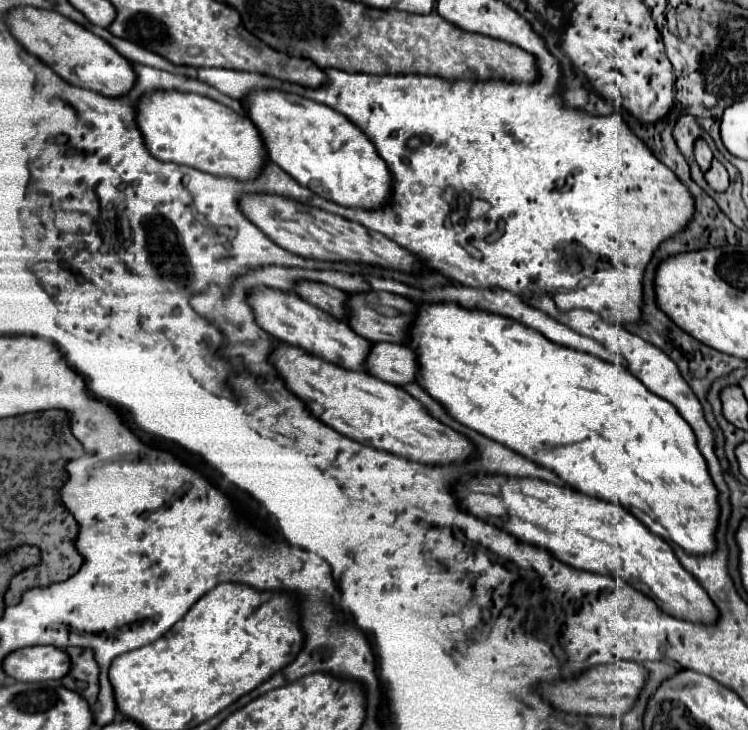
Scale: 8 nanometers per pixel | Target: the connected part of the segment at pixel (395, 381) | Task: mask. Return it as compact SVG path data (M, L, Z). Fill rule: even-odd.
M377 343L371 347L367 359L369 375L387 381L391 385L403 387L417 381L419 363L415 351L407 345L397 343Z

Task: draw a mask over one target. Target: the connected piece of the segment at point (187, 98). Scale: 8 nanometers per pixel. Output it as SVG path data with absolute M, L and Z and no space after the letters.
M179 91L149 93L139 101L137 125L147 149L161 161L173 161L235 181L257 179L267 163L265 143L253 121L203 95Z

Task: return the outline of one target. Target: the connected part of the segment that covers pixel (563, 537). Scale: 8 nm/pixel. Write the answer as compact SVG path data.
M483 475L457 485L461 507L471 515L511 533L513 537L547 549L553 557L575 569L613 575L657 603L675 619L713 625L719 609L699 581L683 569L671 545L653 535L637 517L621 505L613 505L569 487L557 487L541 479L511 479Z

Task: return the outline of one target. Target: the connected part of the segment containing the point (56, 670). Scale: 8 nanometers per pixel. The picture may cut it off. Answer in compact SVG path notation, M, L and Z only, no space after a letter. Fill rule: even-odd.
M53 645L25 647L5 657L3 669L17 681L63 679L71 669L69 655Z

